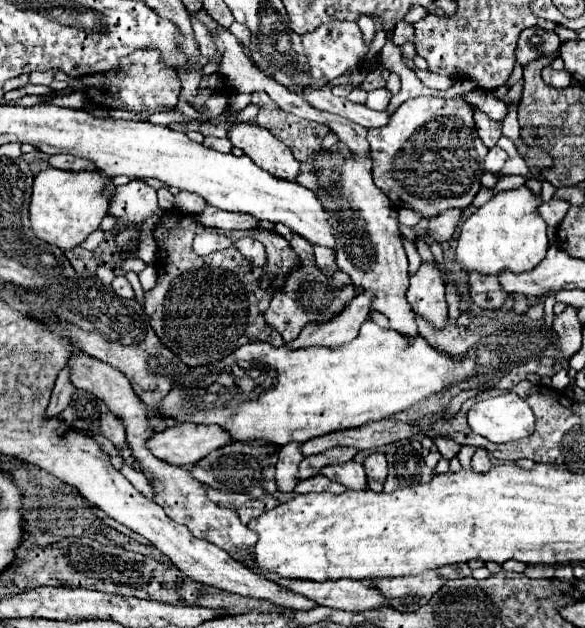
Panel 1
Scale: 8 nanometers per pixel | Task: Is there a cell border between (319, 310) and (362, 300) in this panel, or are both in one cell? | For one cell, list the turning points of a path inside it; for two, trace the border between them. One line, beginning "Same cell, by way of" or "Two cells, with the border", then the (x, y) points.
Two cells, with the border (286, 342), (296, 340), (307, 325), (331, 321), (333, 317), (336, 317), (349, 305), (350, 300), (353, 300), (358, 295)

